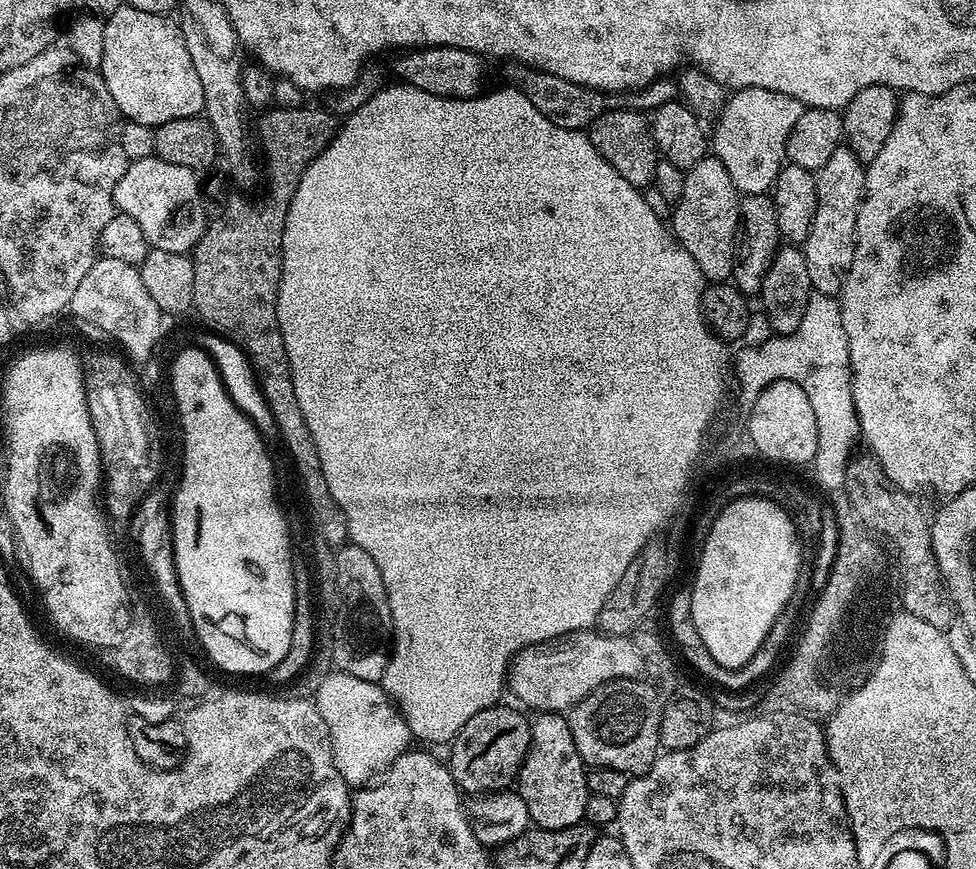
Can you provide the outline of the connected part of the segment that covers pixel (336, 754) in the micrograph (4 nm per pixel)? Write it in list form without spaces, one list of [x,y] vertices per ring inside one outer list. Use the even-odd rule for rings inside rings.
[[[332,670],[322,676],[314,693],[314,703],[316,709],[322,714],[322,722],[326,722],[336,769],[340,771],[342,778],[349,786],[364,786],[375,781],[377,777],[387,772],[388,767],[396,759],[409,751],[411,744],[408,743],[413,743],[414,737],[404,721],[404,715],[392,703],[391,696],[377,682],[366,682],[362,678],[354,678],[354,674]]]

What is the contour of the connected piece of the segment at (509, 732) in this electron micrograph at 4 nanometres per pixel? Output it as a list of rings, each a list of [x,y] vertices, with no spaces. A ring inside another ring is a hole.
[[[498,702],[493,708],[474,714],[474,718],[470,718],[470,722],[466,722],[451,740],[446,763],[461,793],[496,793],[507,789],[511,785],[508,783],[519,777],[530,746],[532,725],[529,717],[524,717],[525,713],[516,708],[507,708],[504,702]]]

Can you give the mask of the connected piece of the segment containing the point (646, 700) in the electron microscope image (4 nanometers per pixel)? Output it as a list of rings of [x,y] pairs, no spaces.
[[[643,679],[634,680],[611,680],[602,686],[598,686],[586,698],[582,698],[582,702],[578,702],[567,713],[568,725],[570,726],[570,734],[574,734],[574,746],[578,746],[578,754],[584,759],[585,765],[592,768],[609,768],[610,770],[622,770],[629,774],[639,774],[645,772],[652,763],[655,762],[658,753],[661,751],[660,743],[660,713],[662,711],[661,701],[656,701],[656,696],[643,684]]]

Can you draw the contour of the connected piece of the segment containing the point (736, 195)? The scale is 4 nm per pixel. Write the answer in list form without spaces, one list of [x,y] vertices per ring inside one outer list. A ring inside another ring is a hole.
[[[711,154],[687,169],[684,177],[686,187],[674,202],[670,217],[671,235],[684,247],[686,254],[698,262],[698,270],[702,270],[705,281],[731,281],[740,226],[741,193],[737,192],[726,166],[722,166],[720,159]]]

